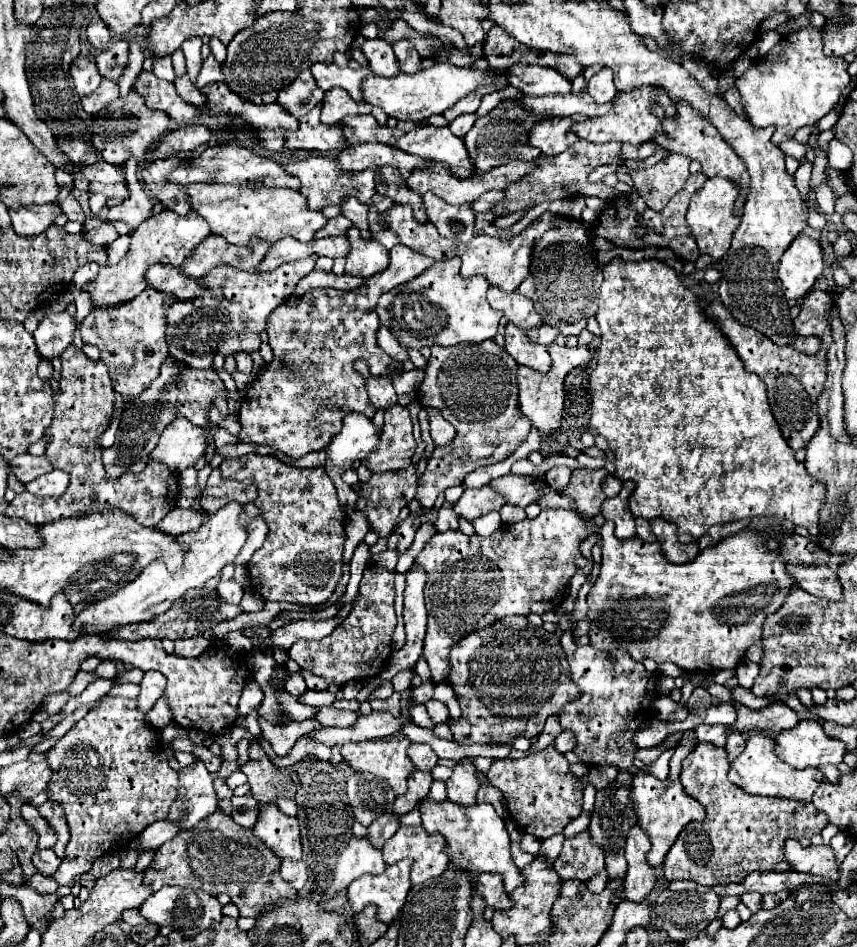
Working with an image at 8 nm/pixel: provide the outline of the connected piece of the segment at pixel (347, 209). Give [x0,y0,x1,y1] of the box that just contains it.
[339,197,371,241]

